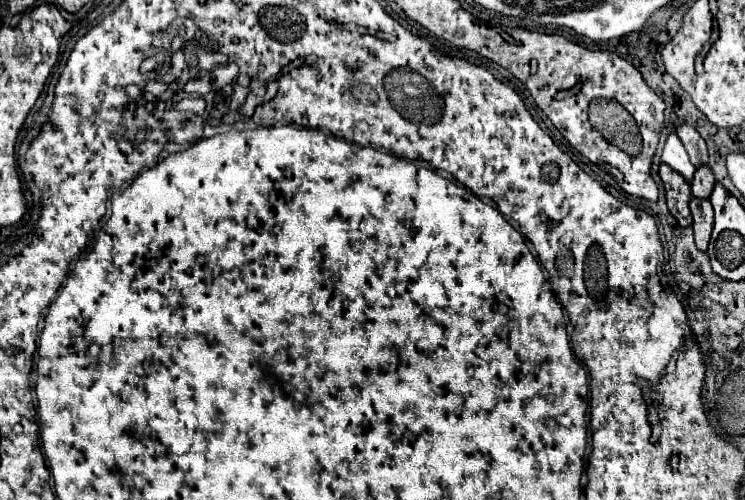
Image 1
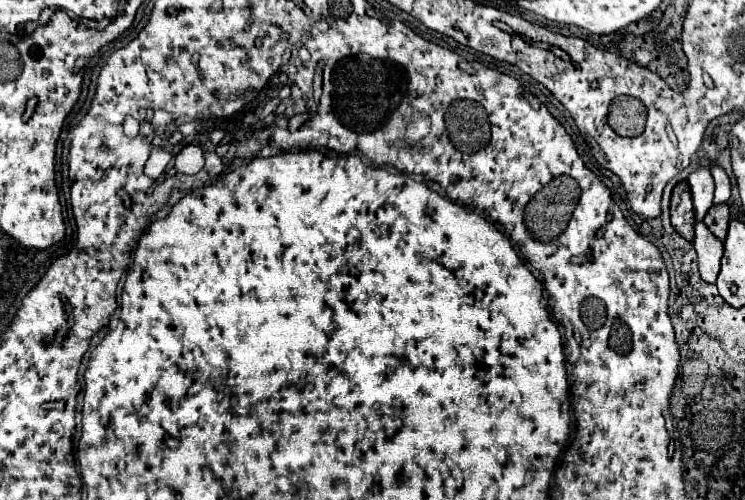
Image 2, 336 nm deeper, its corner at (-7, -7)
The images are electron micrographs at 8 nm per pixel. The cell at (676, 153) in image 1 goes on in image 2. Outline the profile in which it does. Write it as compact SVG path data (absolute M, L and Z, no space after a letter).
M698 169L688 179L692 189L692 201L694 201L694 213L696 221L702 221L706 217L706 211L712 207L714 199L714 177L708 169Z

